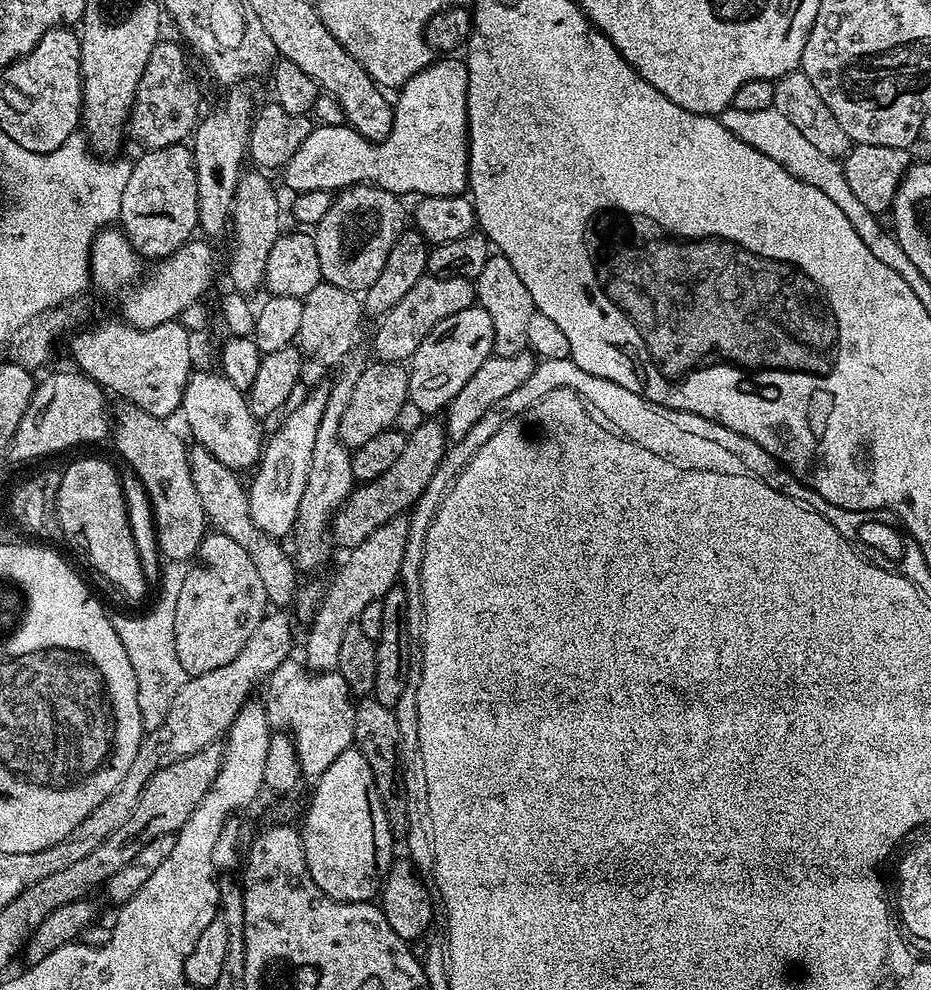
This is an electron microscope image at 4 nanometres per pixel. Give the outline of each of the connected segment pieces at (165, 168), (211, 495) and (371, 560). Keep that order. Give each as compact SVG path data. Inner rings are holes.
M187 143L171 144L170 146L162 146L161 148L149 148L139 153L141 156L134 160L132 169L130 170L130 178L126 178L126 190L122 190L122 210L118 221L119 227L122 229L126 239L134 246L134 250L145 261L159 262L165 256L174 254L186 243L187 240L193 239L194 233L198 228L198 178L196 177L196 167L194 166L194 158L192 157L192 149Z
M193 447L188 453L188 461L194 478L194 490L198 490L198 498L202 498L205 517L217 531L234 538L234 542L238 542L238 546L250 554L250 562L254 562L262 577L262 587L266 590L269 605L276 610L287 609L298 595L298 569L293 557L286 551L285 545L284 548L280 545L283 543L277 537L265 536L254 526L245 481L240 481L233 469L222 466L222 462L218 462L218 458L214 458L214 454L205 448Z
M395 516L393 520L386 522L386 526L378 526L378 530L374 530L374 534L366 538L366 542L362 542L347 553L348 561L341 566L340 573L333 578L328 592L326 588L307 625L308 637L304 640L302 660L311 671L336 671L342 634L346 634L346 626L357 623L362 610L366 610L370 602L383 600L391 588L397 587L402 570L402 558L406 558L407 537L407 519L404 516Z

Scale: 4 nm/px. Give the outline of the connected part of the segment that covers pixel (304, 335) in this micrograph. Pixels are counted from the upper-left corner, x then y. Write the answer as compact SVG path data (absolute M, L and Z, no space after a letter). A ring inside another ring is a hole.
M321 282L318 286L314 286L314 290L310 290L310 294L302 297L304 305L302 306L302 323L296 335L296 344L301 353L309 361L312 360L316 364L340 364L343 365L348 355L352 352L352 347L360 340L360 327L366 321L366 313L361 297L357 293L350 290L342 290L342 286L334 286Z

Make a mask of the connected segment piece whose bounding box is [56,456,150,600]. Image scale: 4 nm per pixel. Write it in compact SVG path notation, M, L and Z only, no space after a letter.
M92 456L74 461L68 469L65 467L60 474L56 513L63 539L84 551L89 566L98 575L105 576L122 595L132 600L143 598L150 583L143 576L116 468L112 469L106 461L95 460Z

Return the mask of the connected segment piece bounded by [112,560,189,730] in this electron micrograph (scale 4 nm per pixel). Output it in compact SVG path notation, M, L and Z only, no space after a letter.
M167 561L158 581L160 601L145 616L112 616L114 630L122 646L126 646L126 658L130 658L130 666L134 666L138 684L138 710L148 730L162 726L162 718L166 718L166 710L170 710L174 694L182 690L186 679L182 662L178 662L178 650L174 650L174 610L178 607L178 593L182 590L182 582L186 582L188 570L187 563Z

